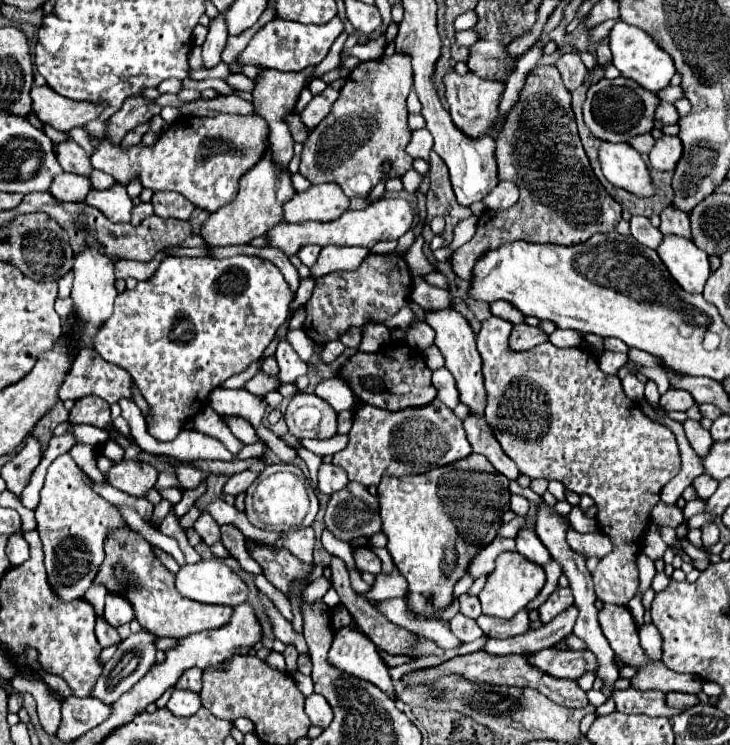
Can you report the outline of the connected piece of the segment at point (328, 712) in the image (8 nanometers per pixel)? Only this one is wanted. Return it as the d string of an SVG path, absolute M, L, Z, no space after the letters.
M321 694L307 696L305 712L307 712L311 724L319 726L319 728L327 728L331 724L331 720L333 720L333 710L329 708L327 700Z

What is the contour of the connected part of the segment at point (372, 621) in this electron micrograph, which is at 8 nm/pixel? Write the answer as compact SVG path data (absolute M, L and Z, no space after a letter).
M333 558L331 560L331 576L333 576L333 588L339 594L341 604L349 610L349 614L355 620L355 626L377 646L377 650L383 650L391 656L411 656L411 658L421 658L421 656L429 656L435 654L437 644L431 640L421 640L417 636L413 636L411 632L407 632L405 628L399 628L395 624L391 624L379 610L375 610L363 596L359 596L357 592L353 592L353 588L349 586L349 572L345 568L345 562L341 558Z

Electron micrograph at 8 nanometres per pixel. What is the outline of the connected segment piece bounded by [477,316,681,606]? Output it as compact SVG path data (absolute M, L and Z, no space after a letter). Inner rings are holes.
M491 316L481 324L477 334L477 350L483 358L483 378L487 390L485 420L495 432L503 452L519 466L521 474L529 478L559 480L567 490L575 494L587 494L595 500L597 522L601 532L613 542L613 550L605 556L595 572L595 594L605 604L625 606L637 594L639 588L639 538L649 526L651 510L659 502L661 488L679 472L681 458L675 434L639 410L637 402L623 394L621 380L607 376L597 364L597 356L583 348L557 348L551 342L539 344L527 352L509 350L509 334L513 324Z

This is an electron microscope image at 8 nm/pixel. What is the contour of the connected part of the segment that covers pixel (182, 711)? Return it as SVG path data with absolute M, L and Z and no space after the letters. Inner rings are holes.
M177 688L173 690L173 694L167 702L167 710L177 718L193 716L199 708L201 708L199 696L193 696L193 692L179 692Z

